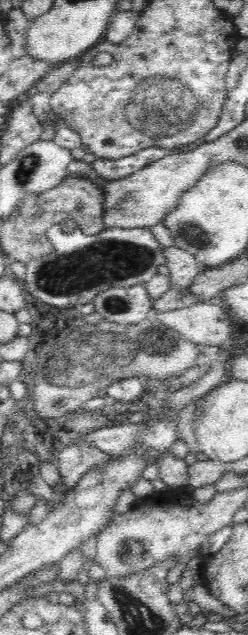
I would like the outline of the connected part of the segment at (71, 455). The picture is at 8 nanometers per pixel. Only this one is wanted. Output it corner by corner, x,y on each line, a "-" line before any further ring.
87,442
65,446
57,456
56,470
61,478
61,485
53,488
54,492
67,493
89,470
95,469
113,459
112,455
102,452

